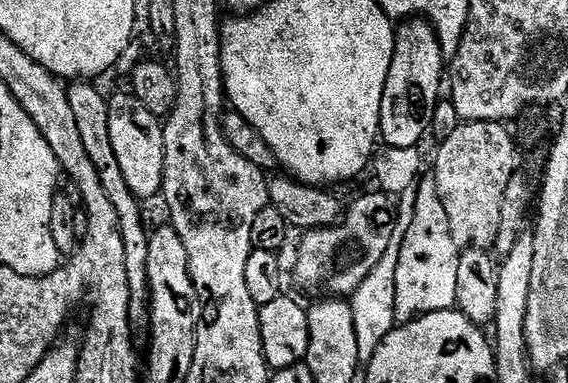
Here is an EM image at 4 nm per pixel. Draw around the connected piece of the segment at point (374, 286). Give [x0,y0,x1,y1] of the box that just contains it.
[349,190,415,365]

